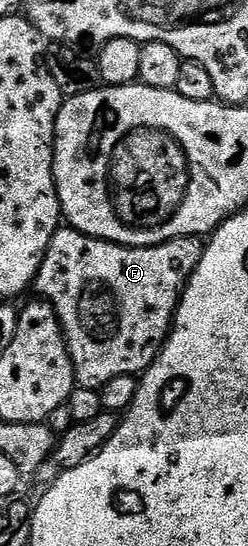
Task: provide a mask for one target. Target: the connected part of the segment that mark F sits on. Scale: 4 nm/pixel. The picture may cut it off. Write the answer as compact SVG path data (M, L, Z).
M60 227L52 235L38 273L32 284L33 292L54 309L74 365L74 380L81 388L101 390L112 379L141 375L158 358L158 353L170 335L174 313L192 271L202 258L202 237L177 237L159 245L133 249L89 237L78 229Z

